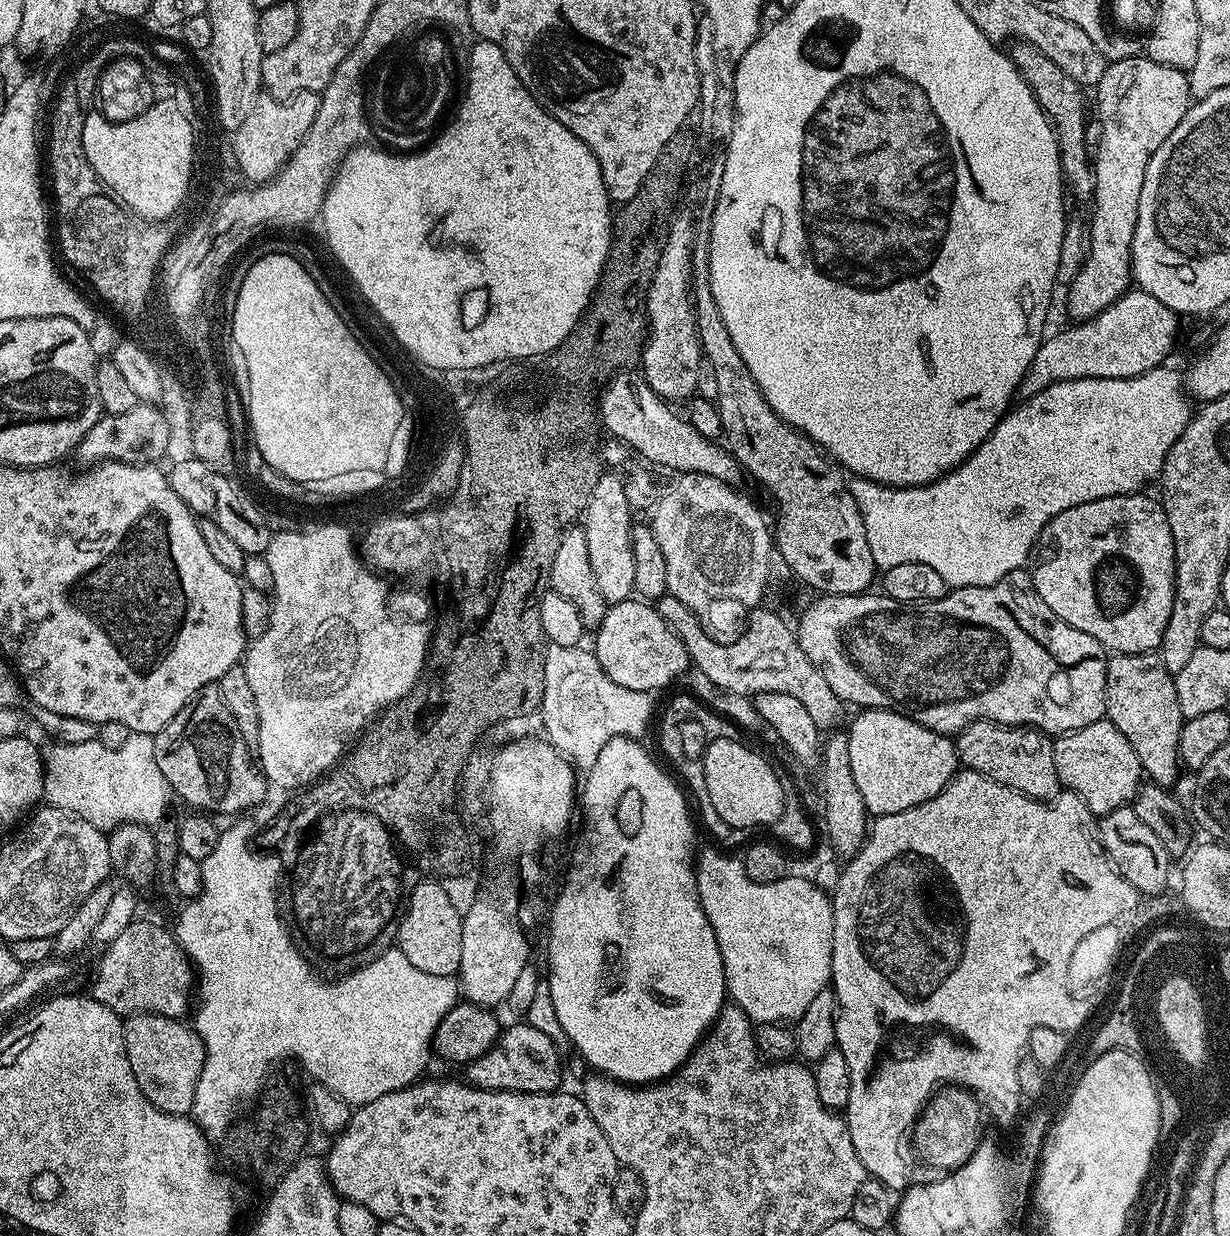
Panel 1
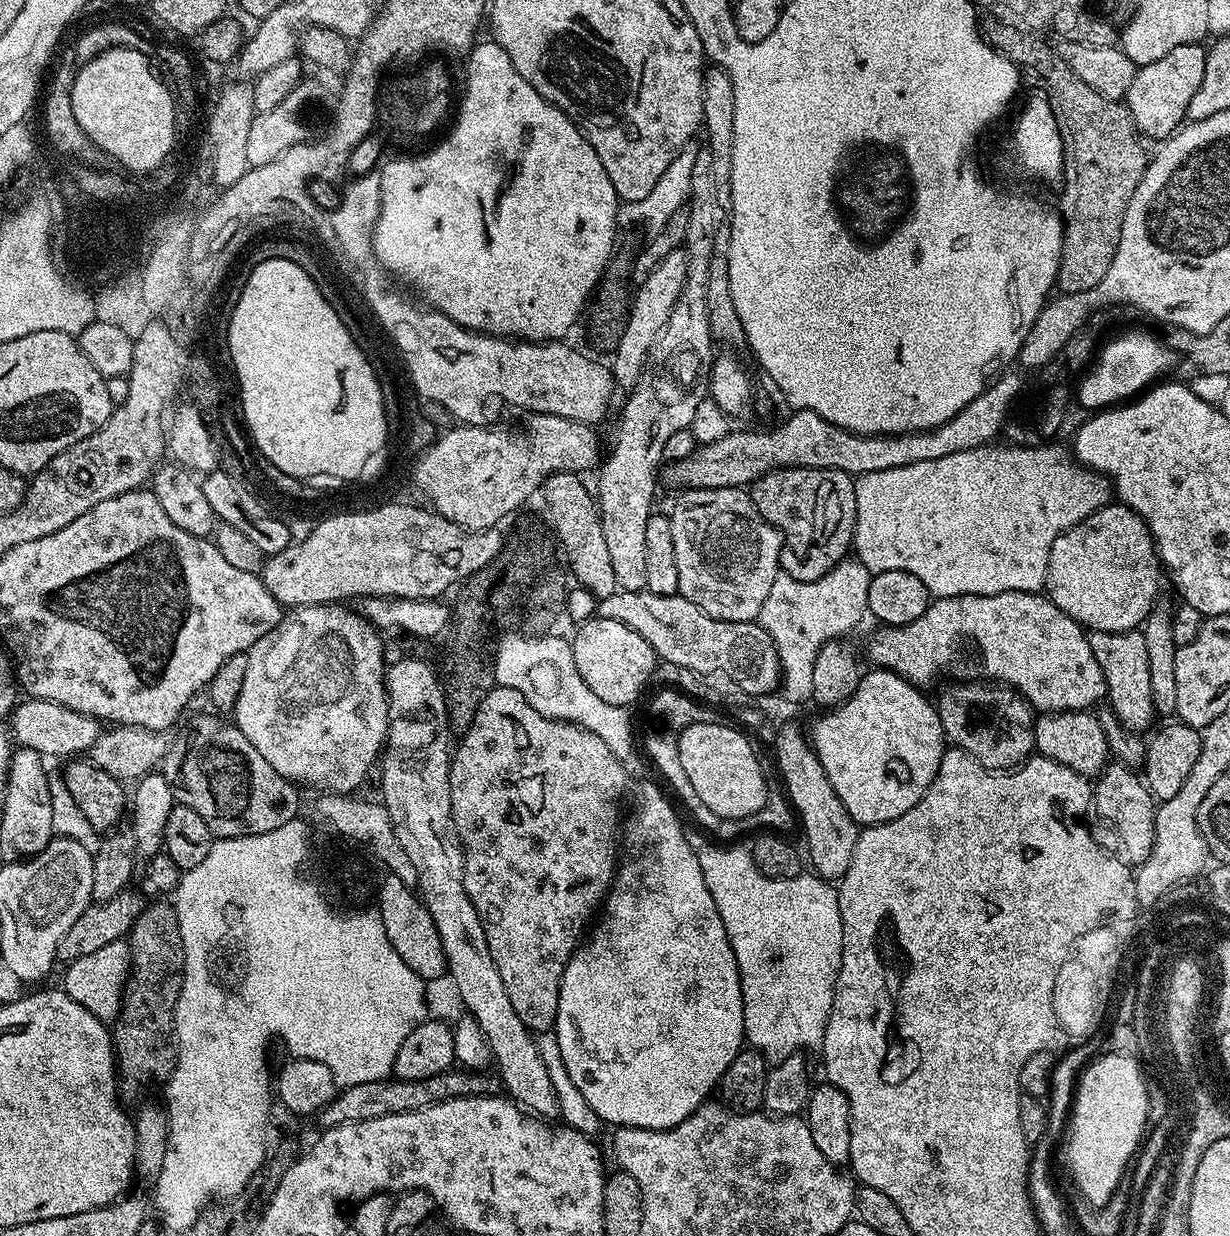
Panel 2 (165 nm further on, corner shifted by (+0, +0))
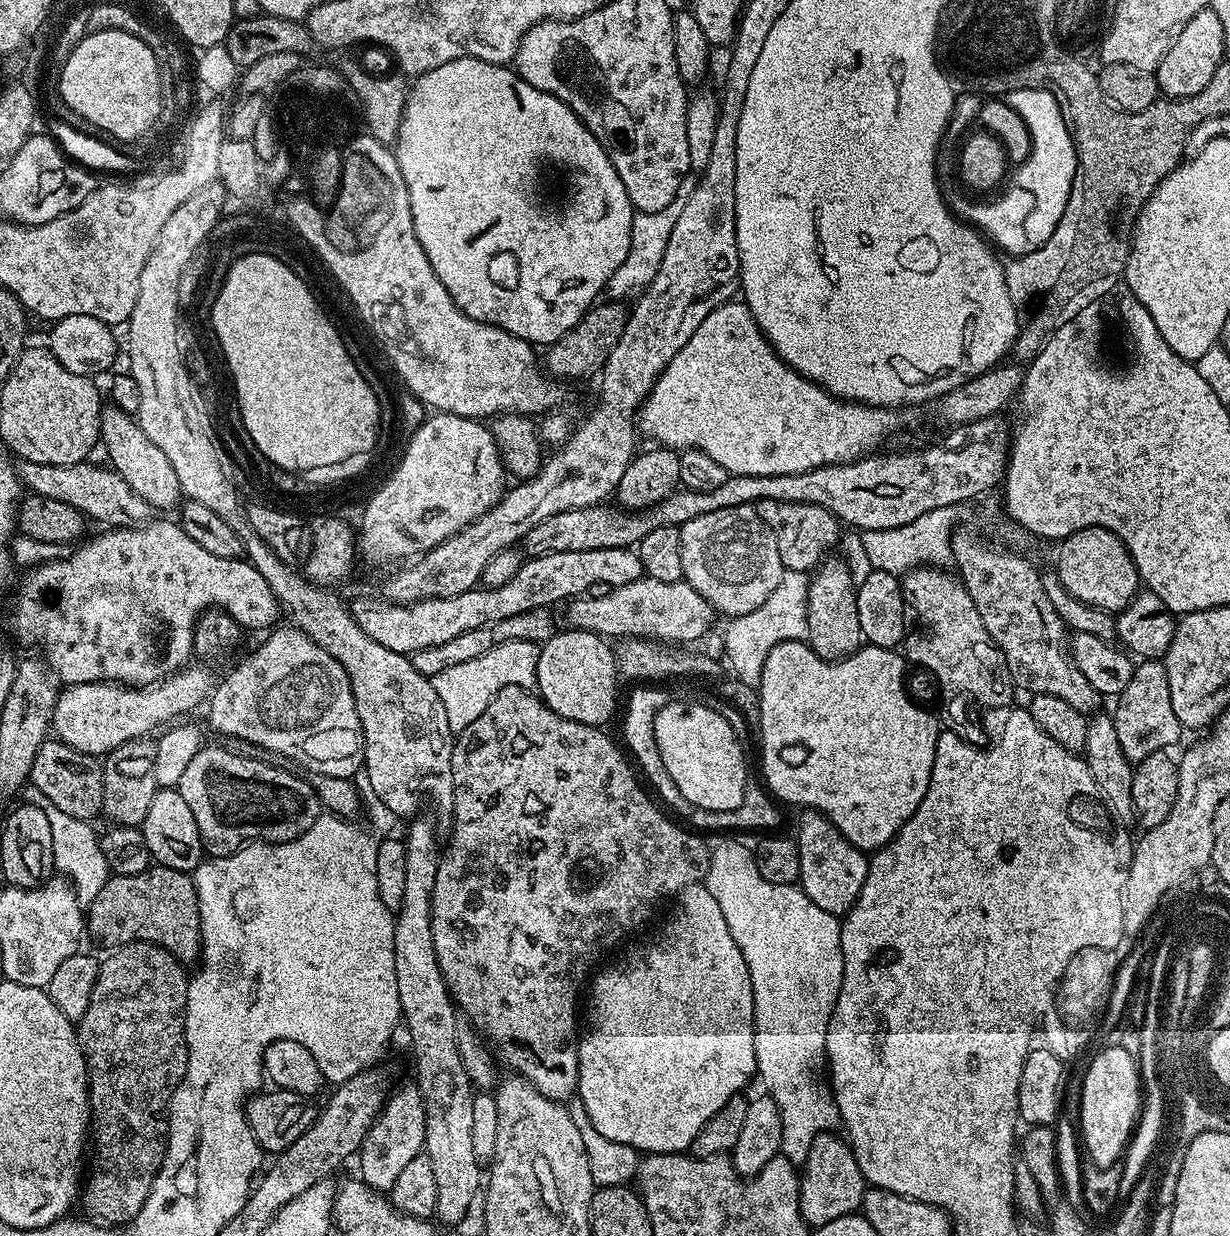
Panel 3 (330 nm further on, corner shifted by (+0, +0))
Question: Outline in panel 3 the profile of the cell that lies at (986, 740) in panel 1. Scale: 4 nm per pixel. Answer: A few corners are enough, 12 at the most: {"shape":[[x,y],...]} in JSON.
{"shape":[[903,573],[924,623],[906,656],[932,672],[943,723],[968,734],[976,704],[1007,709],[1004,655],[963,580]]}

